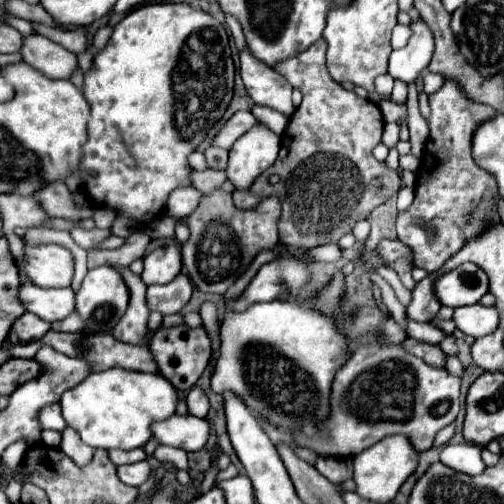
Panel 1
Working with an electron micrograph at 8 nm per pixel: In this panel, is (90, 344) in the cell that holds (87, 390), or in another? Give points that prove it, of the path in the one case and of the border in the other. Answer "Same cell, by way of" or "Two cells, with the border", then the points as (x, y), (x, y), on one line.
Two cells, with the border (91, 372), (100, 372), (105, 371), (106, 369), (113, 368), (148, 373), (159, 372)

